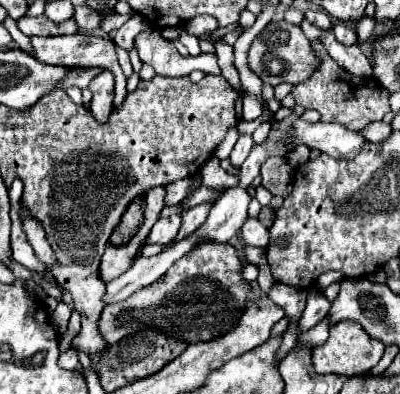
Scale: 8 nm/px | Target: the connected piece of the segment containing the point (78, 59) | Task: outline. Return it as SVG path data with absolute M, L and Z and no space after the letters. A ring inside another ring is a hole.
M74 33L74 35L60 35L60 37L32 37L32 45L36 51L36 59L48 65L60 65L60 67L102 67L114 73L118 87L126 87L126 77L118 65L116 57L116 45L112 39L104 37L88 37L84 33Z

